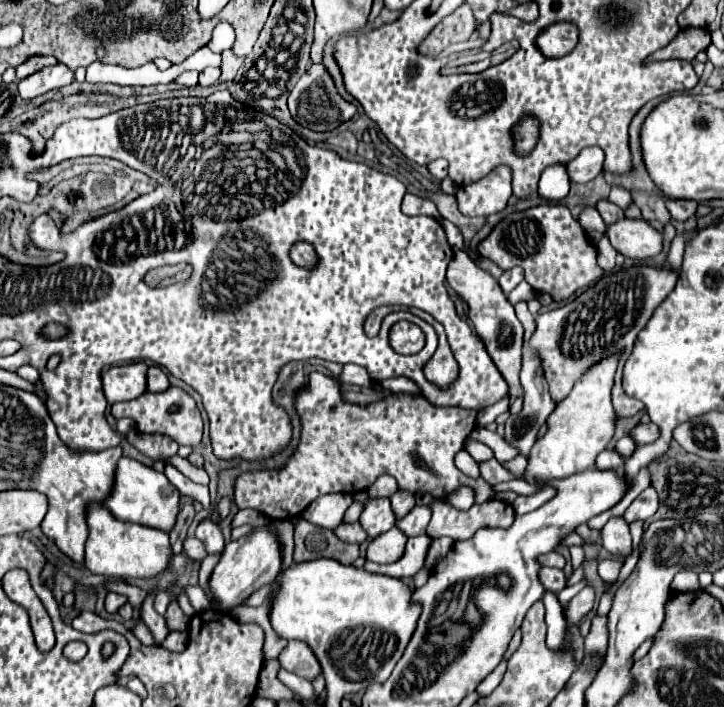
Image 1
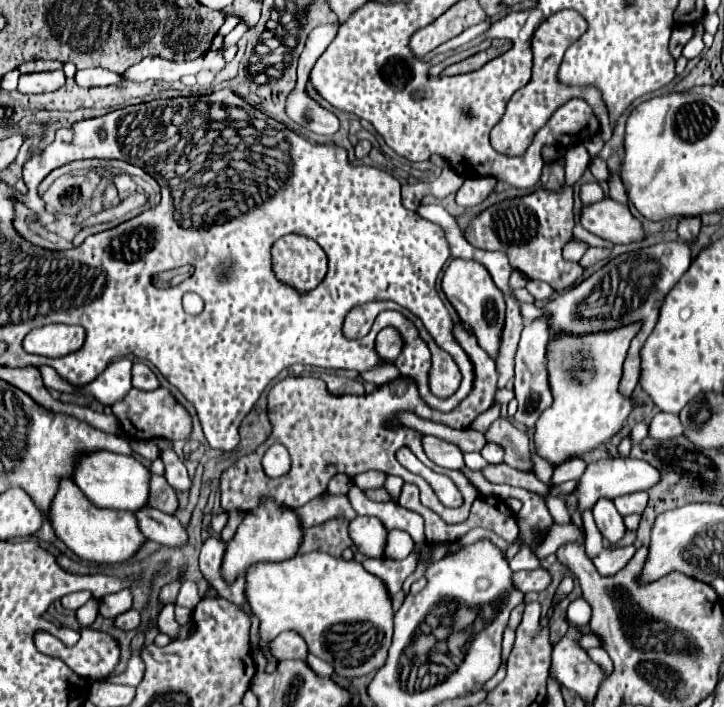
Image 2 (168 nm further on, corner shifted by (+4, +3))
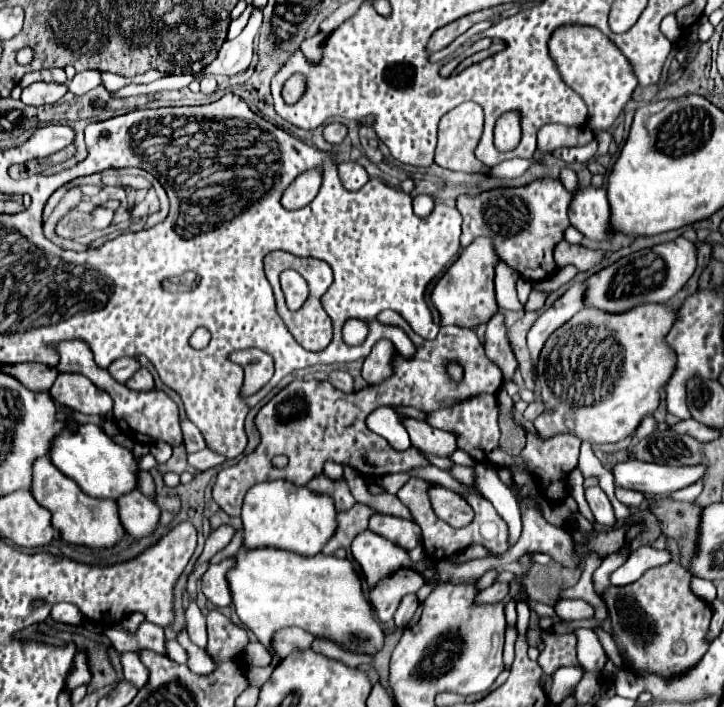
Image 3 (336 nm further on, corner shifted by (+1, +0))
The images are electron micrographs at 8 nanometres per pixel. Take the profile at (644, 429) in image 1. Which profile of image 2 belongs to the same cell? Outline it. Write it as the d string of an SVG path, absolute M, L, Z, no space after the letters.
M658 412L652 422L650 422L650 436L658 440L682 436L684 428L680 426L678 414L668 414L668 412Z

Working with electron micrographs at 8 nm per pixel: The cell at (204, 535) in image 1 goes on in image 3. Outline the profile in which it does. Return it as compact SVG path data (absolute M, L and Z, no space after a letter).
M227 557L217 565L209 565L209 569L201 579L203 581L201 591L215 607L231 605L231 589L229 589L227 573L233 569L233 565L235 565L235 557Z

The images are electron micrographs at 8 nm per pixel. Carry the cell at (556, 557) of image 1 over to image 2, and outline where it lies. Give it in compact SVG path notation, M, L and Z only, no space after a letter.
M526 546L508 562L512 572L518 572L518 570L530 570L530 568L538 568L540 566L540 560L536 558L536 554L532 550L528 550Z

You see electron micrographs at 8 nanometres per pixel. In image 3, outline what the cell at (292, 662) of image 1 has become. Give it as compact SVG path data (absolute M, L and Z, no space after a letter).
M283 629L279 633L275 633L275 651L279 653L279 657L287 657L293 651L305 651L311 649L315 637L311 637L311 633L303 631L303 629Z

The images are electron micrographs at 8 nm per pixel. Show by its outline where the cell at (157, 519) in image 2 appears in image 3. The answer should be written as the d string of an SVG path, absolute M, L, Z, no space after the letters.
M139 489L127 493L127 497L119 497L117 503L119 503L119 517L123 521L123 527L135 539L149 537L159 527L161 521L159 507Z

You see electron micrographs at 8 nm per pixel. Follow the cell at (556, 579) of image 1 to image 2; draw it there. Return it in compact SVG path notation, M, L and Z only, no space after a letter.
M542 568L514 572L512 574L512 584L516 586L516 590L520 590L524 594L526 592L540 592L550 584L550 574Z

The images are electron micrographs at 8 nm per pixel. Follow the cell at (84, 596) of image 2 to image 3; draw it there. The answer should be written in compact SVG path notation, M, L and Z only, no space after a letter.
M57 603L51 611L51 617L55 621L61 621L61 623L69 623L69 625L79 625L83 623L83 613L77 605L73 603Z

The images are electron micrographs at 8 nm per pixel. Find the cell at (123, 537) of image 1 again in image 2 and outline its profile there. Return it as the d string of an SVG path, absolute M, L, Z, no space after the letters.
M64 478L60 482L60 490L56 498L52 498L52 506L48 508L48 522L54 528L54 534L82 560L88 562L124 562L136 554L136 550L146 540L140 532L136 518L130 510L106 510L98 508L82 494L82 490L70 480Z

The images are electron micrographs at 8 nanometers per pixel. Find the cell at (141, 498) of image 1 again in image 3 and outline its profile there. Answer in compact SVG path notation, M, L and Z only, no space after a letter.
M71 423L67 429L63 429L61 437L57 437L55 445L51 447L49 459L87 495L97 499L119 499L121 495L127 495L137 487L137 461L133 453L121 445L115 445L101 431L101 427L93 423Z

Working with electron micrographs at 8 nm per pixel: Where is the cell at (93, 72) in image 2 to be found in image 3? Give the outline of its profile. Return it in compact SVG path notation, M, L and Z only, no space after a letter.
M83 71L83 73L77 73L69 83L69 91L75 93L75 95L85 95L87 91L95 89L101 85L101 73L99 71Z

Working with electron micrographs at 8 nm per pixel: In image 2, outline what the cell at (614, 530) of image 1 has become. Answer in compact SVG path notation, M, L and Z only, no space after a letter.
M600 498L600 502L596 502L596 508L592 508L592 512L594 512L596 526L600 528L602 536L604 536L608 542L618 542L618 540L626 534L624 520L622 520L622 516L618 514L616 506L612 504L612 500Z

